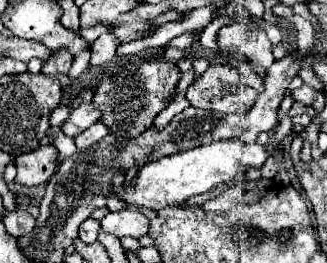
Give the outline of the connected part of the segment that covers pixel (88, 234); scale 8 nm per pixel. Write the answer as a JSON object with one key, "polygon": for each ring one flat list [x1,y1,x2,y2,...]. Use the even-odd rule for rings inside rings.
{"polygon":[[85,219,83,223,81,223,81,227,79,227,79,239,83,241,83,243,95,243,97,241,97,231,99,231,99,227,101,227,101,223,97,221,97,219]]}

